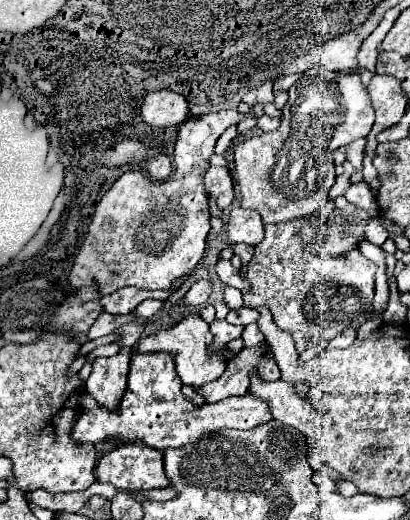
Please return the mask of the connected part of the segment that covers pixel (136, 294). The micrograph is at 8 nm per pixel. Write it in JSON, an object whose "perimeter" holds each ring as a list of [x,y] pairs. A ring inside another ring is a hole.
{"perimeter":[[[125,287],[111,295],[101,297],[101,307],[105,313],[111,315],[129,315],[141,301],[145,299],[167,299],[171,291],[147,291],[147,289],[133,289]]]}

